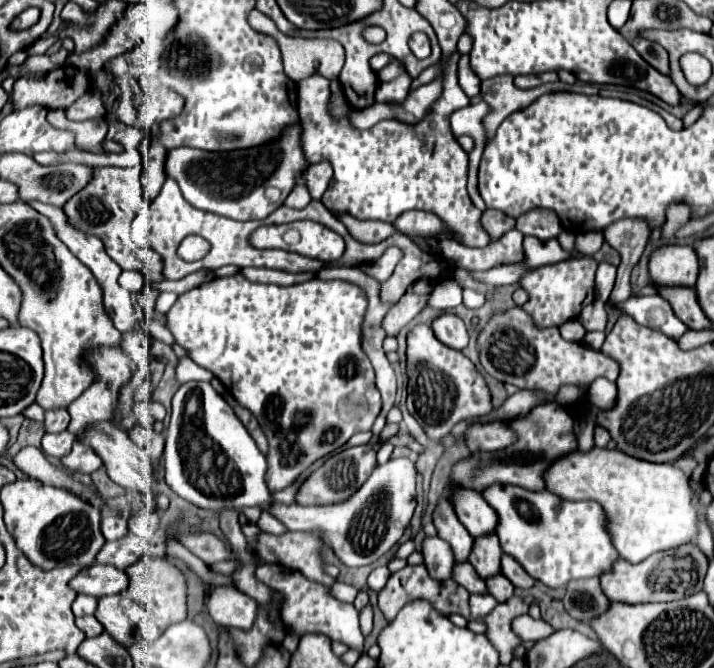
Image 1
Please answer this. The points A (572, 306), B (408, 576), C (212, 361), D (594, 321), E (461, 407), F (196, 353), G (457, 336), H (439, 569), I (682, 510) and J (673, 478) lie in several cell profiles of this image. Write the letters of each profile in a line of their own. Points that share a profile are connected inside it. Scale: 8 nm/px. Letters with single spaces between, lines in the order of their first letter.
A
B
C F
D
E
G
H
I J

